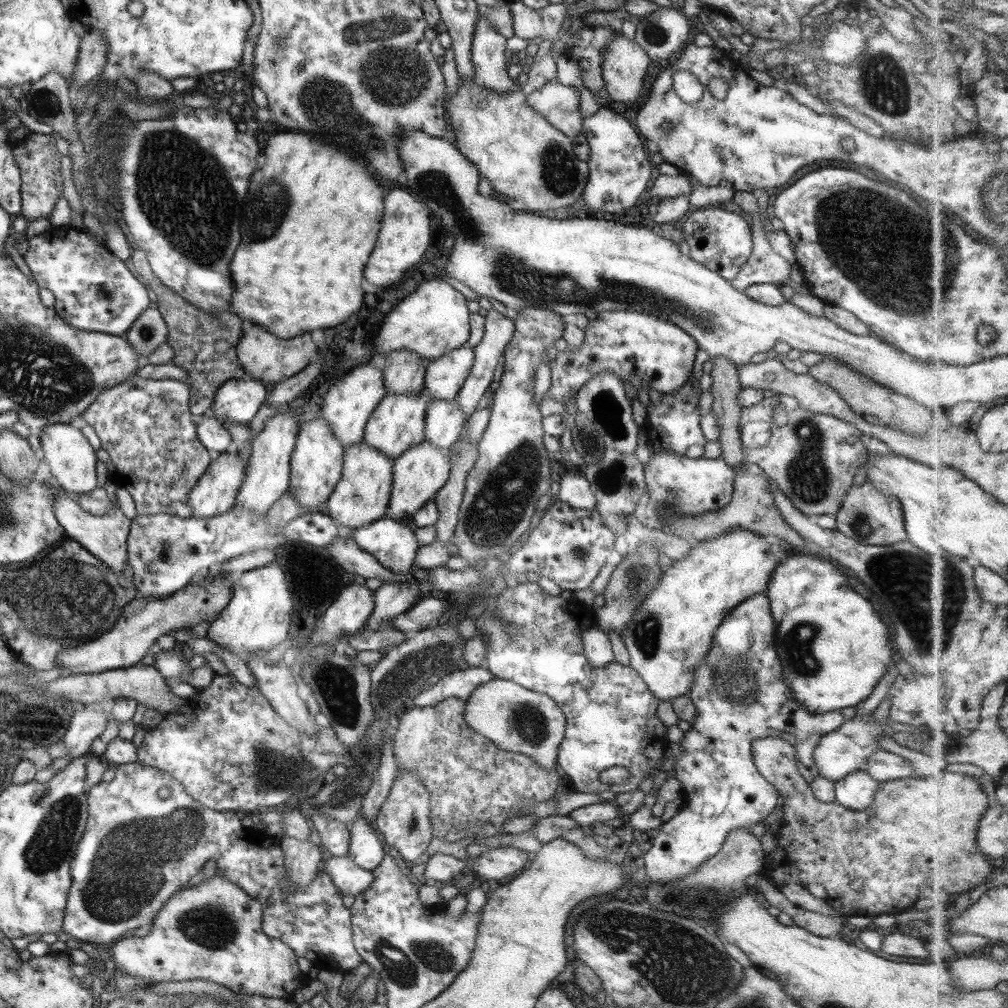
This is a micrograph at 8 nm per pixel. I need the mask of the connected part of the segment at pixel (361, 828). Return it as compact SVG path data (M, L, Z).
M363 818L353 821L353 825L348 827L349 857L359 868L363 870L373 870L383 858L383 842L379 834L365 823Z

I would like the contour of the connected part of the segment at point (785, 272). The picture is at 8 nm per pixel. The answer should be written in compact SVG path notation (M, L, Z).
M750 214L748 216L752 235L751 254L729 284L743 293L745 288L752 284L769 283L780 286L788 283L787 278L789 278L791 265L772 251L759 215Z

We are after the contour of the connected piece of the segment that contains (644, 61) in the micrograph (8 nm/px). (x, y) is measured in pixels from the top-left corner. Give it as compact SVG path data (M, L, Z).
M619 31L601 54L601 75L604 91L614 102L634 103L641 98L643 76L650 58L634 41Z

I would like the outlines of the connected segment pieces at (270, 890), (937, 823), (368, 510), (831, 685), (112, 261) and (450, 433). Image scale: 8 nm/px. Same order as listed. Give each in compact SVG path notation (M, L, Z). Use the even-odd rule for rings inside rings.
M137 762L116 765L114 778L110 782L100 781L91 786L90 790L85 794L85 801L87 801L87 823L82 837L79 839L78 846L76 847L76 854L69 863L71 887L69 887L69 892L67 893L67 902L65 903L61 925L61 930L69 934L69 936L73 936L76 941L80 940L90 943L95 947L97 947L99 943L103 944L105 942L115 941L115 938L121 938L121 941L129 941L132 938L132 930L144 924L149 925L151 920L155 918L155 914L159 912L161 904L163 904L175 890L184 887L185 884L199 872L199 868L202 868L207 860L213 860L216 864L216 870L219 870L219 872L223 874L225 880L237 884L249 898L253 898L253 900L257 900L257 902L261 904L261 908L263 908L261 921L263 934L266 934L269 938L279 939L279 941L285 943L285 945L295 953L296 957L302 956L308 958L319 970L325 969L344 973L361 964L361 957L357 954L352 942L350 909L343 907L341 903L342 894L333 884L331 876L325 874L321 868L317 868L317 870L315 870L315 878L309 880L309 884L305 884L303 888L297 888L297 884L291 882L289 876L287 876L287 872L285 872L284 854L281 850L279 840L267 836L267 834L264 834L260 830L250 830L241 826L239 822L239 813L234 811L217 812L216 810L205 808L201 806L197 800L193 800L193 798L183 790L183 786L176 780L173 780L167 772L161 772L161 770L151 768L151 766L141 766ZM159 788L169 788L169 796L163 799L159 798L157 795L157 790L159 790Z
M757 738L751 742L751 759L753 759L755 770L757 770L763 779L770 783L771 786L775 787L775 790L781 797L782 818L779 820L779 827L775 834L776 838L774 838L775 848L767 854L767 856L764 856L763 867L760 873L761 876L767 877L767 880L772 886L775 886L775 888L787 885L787 883L797 883L797 885L807 888L807 885L817 883L821 884L821 887L823 887L823 890L826 892L826 903L843 917L851 915L871 917L871 914L887 914L887 912L889 912L889 914L895 914L895 912L897 912L897 917L903 917L903 914L908 914L909 908L911 908L912 904L916 901L919 888L945 889L947 892L950 892L956 900L959 894L965 895L986 880L989 880L990 875L993 873L993 866L989 864L987 858L985 858L986 852L978 845L978 830L979 824L981 824L981 818L983 818L983 814L991 807L989 805L989 794L981 788L978 779L962 773L958 767L948 770L943 776L941 776L941 774L935 774L935 776L925 776L925 778L911 776L887 782L877 781L877 788L875 788L875 792L873 792L873 804L871 804L869 808L865 808L865 810L848 810L835 801L819 802L819 800L815 800L809 784L803 780L803 776L801 776L797 770L795 750L789 742L785 742L785 740L781 740L781 738ZM855 878L861 878L861 880L863 880L863 885L859 887L859 891L849 888L849 882L855 880Z
M362 440L357 444L345 446L341 476L325 501L326 515L336 524L351 527L353 530L369 525L379 518L385 518L391 494L392 474L393 459L385 456L383 452L369 448Z
M789 556L783 563L777 564L772 571L766 586L766 598L770 605L771 617L776 625L775 628L775 652L781 662L781 672L783 672L783 684L789 688L792 700L807 712L833 712L842 708L855 707L861 700L864 700L872 692L877 681L889 670L888 665L891 662L891 648L889 647L889 638L887 638L887 628L881 622L878 613L874 612L869 600L865 600L859 594L855 593L842 576L839 566L831 562L828 557L822 556Z
M70 225L61 227L49 226L37 237L27 240L27 251L22 258L28 266L38 288L47 288L54 296L53 310L67 324L77 330L110 334L123 334L131 323L149 306L152 296L141 280L133 273L130 266L109 252L109 249L93 237L84 228L77 230Z
M431 400L425 407L425 438L437 448L447 449L462 432L465 416L455 400Z

